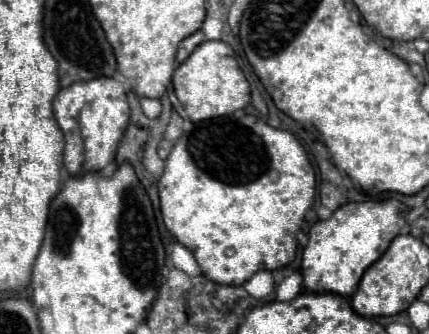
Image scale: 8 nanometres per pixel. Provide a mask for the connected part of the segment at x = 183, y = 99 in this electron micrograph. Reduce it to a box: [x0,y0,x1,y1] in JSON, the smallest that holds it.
[172,42,250,122]

